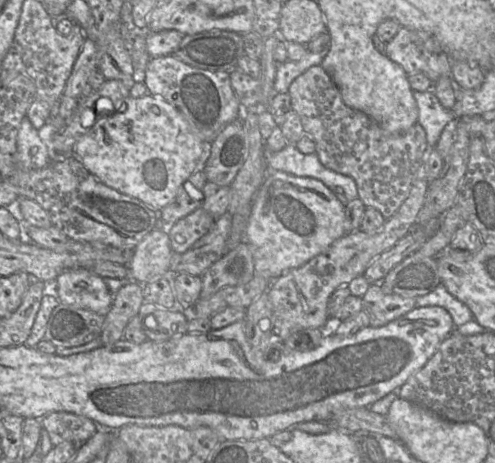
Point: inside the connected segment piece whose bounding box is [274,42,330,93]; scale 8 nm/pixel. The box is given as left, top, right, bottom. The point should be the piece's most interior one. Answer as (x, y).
(286, 72)

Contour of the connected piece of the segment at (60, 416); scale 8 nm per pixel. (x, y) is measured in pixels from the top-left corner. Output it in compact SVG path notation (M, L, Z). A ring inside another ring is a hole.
M52 412L40 419L40 424L47 430L52 446L64 441L81 446L97 433L91 419L70 412Z

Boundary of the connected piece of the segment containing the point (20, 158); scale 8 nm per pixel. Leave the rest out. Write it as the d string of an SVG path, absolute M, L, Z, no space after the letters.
M27 116L22 119L18 131L17 150L14 154L14 162L17 163L18 166L22 166L26 169L40 169L51 163L47 144L39 137L37 129L34 128Z

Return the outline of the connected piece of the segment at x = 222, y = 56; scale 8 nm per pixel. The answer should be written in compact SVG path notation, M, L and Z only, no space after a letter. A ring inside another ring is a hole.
M213 29L197 34L184 34L178 48L172 54L175 58L197 68L210 71L233 71L239 58L245 54L242 34Z

